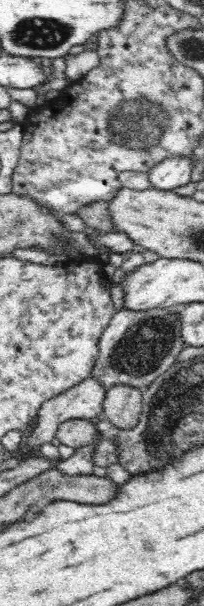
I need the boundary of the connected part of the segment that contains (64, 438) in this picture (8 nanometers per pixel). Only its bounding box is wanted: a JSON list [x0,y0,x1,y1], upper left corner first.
[55,419,100,453]

